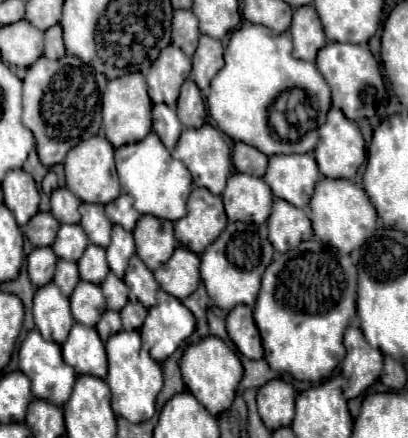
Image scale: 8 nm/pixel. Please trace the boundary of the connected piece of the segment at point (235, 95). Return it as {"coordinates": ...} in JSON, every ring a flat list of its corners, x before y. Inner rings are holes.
{"coordinates":[[244,24,240,30,232,32,224,60,224,68,216,74,216,78,212,78,210,94,206,98,208,112,222,132,238,142,258,148,266,156,292,154,296,150,290,142,274,140,268,126,268,106,278,98,280,92,288,88,300,88,316,96,318,116,326,116,330,110,330,86,324,82,314,62,292,56,292,38,288,32,276,34,266,26]]}

